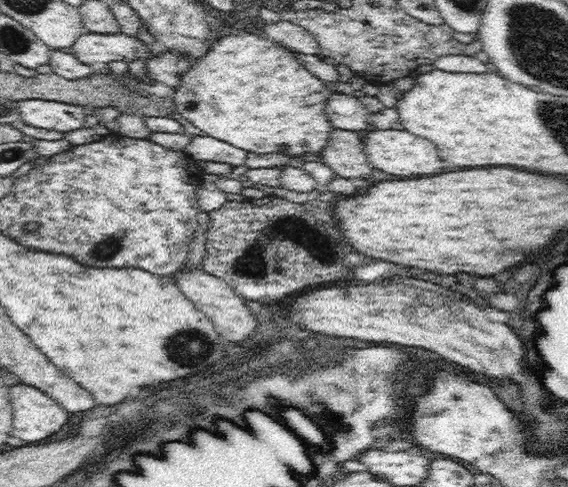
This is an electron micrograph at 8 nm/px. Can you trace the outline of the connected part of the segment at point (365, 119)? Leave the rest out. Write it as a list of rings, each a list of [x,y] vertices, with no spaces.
[[[334,92],[326,105],[326,115],[335,129],[362,131],[372,125],[372,114],[359,97]]]

